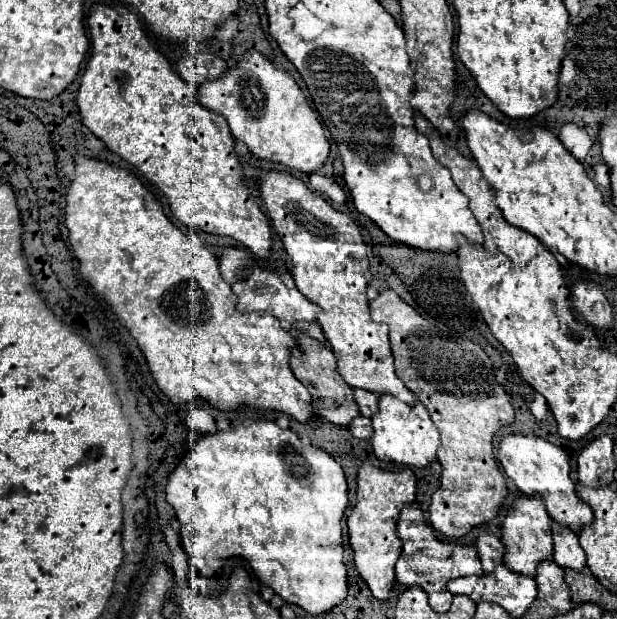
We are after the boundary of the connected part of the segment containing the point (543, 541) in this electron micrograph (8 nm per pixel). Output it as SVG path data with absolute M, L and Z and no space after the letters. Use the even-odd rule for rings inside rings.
M517 493L513 497L511 507L507 509L501 525L501 543L505 547L505 565L513 567L513 571L521 571L523 575L535 577L535 567L539 561L549 559L553 555L553 529L551 517L545 511L541 499L525 493Z

